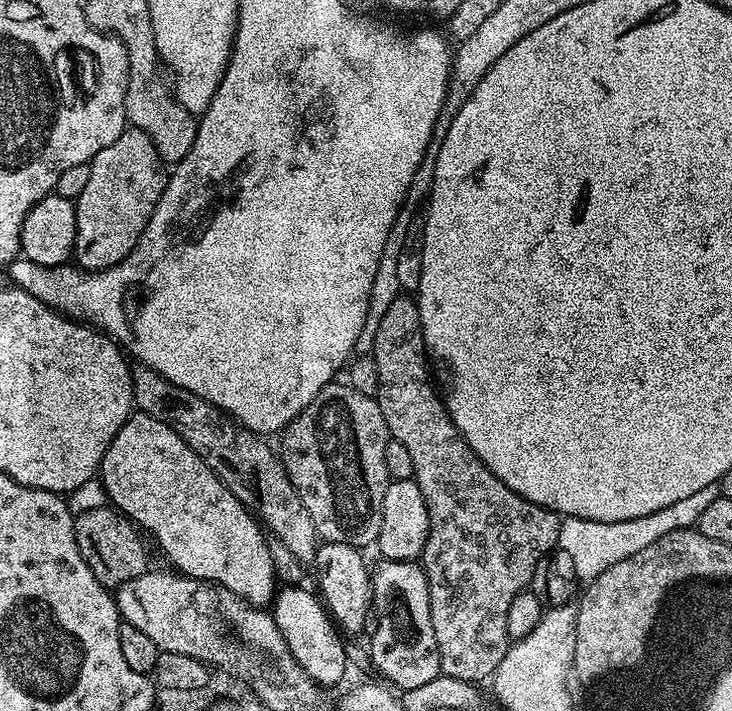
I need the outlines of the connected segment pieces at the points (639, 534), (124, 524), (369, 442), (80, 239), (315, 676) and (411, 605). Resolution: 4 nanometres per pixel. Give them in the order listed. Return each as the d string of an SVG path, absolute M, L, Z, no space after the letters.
M708 492L690 494L690 498L682 498L666 506L666 510L654 510L654 514L642 514L642 518L630 518L626 522L594 522L577 516L565 516L561 519L556 542L559 551L574 558L577 581L589 582L609 570L610 566L618 566L618 562L634 558L638 550L654 546L658 538L666 538L666 534L674 530L696 528L702 518L702 510L710 506L712 499Z
M111 506L79 513L74 520L74 538L86 566L94 570L94 578L98 578L98 582L109 590L115 590L149 571L145 537L123 512L117 512Z
M333 382L324 387L314 398L314 402L310 402L310 406L306 406L306 410L302 410L302 414L294 417L289 422L288 427L283 429L284 452L282 451L282 459L290 482L294 482L302 502L306 502L306 510L310 510L310 518L314 518L314 530L317 537L324 542L346 542L350 546L364 550L367 549L367 544L369 546L375 545L378 534L382 530L382 498L386 498L386 486L390 482L386 470L386 442L390 437L386 426L386 418L382 418L382 410L375 398L359 393L348 382L340 383Z
M131 126L125 127L122 134L106 150L98 150L98 154L90 161L90 178L82 189L82 194L74 202L76 206L76 246L74 260L85 272L100 272L104 268L122 262L134 250L138 238L142 238L142 230L150 222L154 214L154 206L158 206L158 198L162 198L164 187L168 185L170 172L164 160L158 154L154 142L150 142L150 134Z
M304 586L281 587L274 597L274 615L278 630L282 630L282 638L286 638L298 666L306 670L315 684L336 684L347 674L348 652L340 641L341 633L315 591L307 592Z
M381 559L380 565L375 565L372 577L372 603L374 605L375 615L380 615L380 625L376 628L376 633L372 636L372 664L385 676L387 683L393 689L403 690L405 688L413 688L414 686L423 686L424 683L430 682L430 678L441 675L440 659L438 658L438 642L434 638L434 626L430 622L430 594L428 593L428 579L424 573L423 567L414 560L386 560Z

